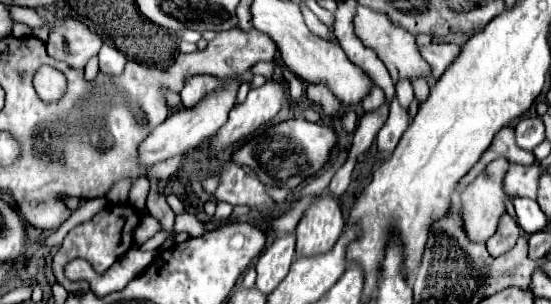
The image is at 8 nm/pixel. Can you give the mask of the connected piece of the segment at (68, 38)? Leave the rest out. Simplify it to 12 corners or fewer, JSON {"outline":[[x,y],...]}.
{"outline":[[67,16],[53,26],[47,52],[85,68],[103,40]]}

